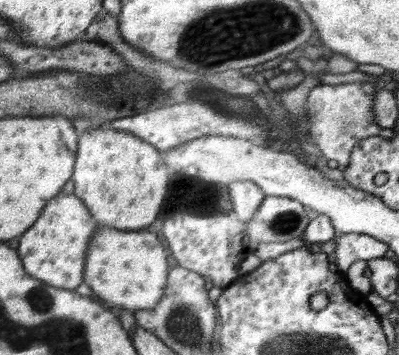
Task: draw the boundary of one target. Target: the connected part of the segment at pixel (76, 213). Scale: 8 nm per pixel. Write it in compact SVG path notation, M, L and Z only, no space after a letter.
M61 192L42 210L41 217L26 235L18 241L18 256L21 257L25 270L36 279L41 279L64 289L76 289L84 279L84 263L89 244L97 233L100 224L93 218L92 212L83 200L74 193Z

